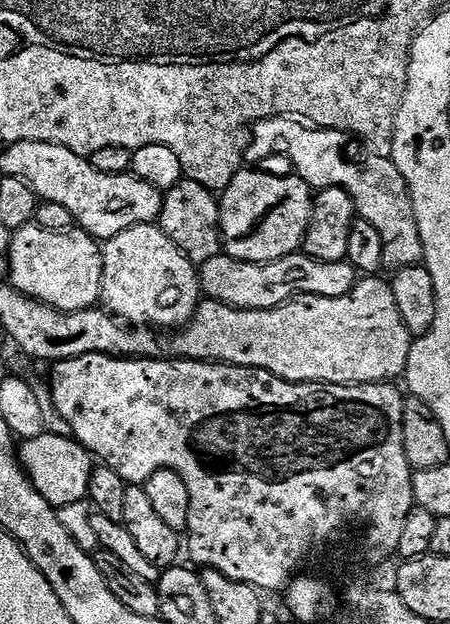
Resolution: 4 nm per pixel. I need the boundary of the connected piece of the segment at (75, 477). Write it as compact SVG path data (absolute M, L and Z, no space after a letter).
M44 433L32 439L22 440L18 448L19 461L31 476L37 493L41 493L41 497L45 497L45 501L49 501L51 507L64 509L63 507L71 507L74 503L88 498L93 456L80 443L76 443L74 438L66 434L63 434L64 436L51 434Z

